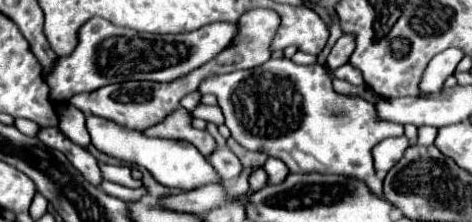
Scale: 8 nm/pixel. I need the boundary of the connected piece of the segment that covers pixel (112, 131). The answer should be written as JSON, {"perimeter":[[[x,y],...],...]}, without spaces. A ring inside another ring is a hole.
{"perimeter":[[[86,115],[86,127],[92,135],[92,145],[96,145],[96,149],[100,149],[112,157],[146,167],[154,175],[154,179],[166,187],[188,191],[188,189],[206,185],[210,181],[220,181],[214,167],[200,155],[200,151],[194,145],[188,145],[188,141],[146,137],[140,131],[126,131],[120,125],[116,125],[114,121],[108,121],[102,117],[92,117],[92,115]]]}

